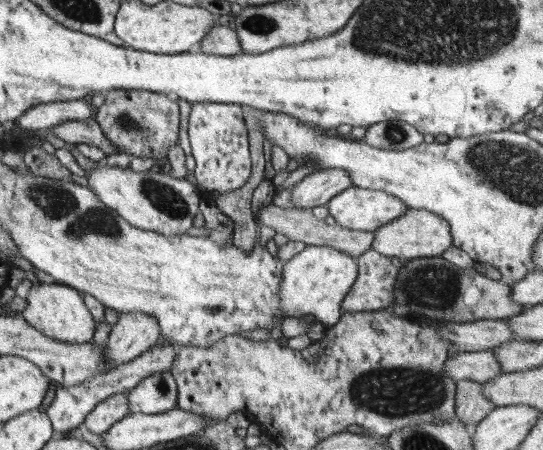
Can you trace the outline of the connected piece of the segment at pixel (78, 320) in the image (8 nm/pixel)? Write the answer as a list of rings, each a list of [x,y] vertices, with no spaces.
[[[42,284],[30,288],[28,298],[24,300],[26,308],[24,312],[20,312],[20,318],[24,322],[28,322],[30,326],[34,326],[36,330],[40,330],[42,334],[46,334],[48,338],[56,338],[56,340],[64,340],[64,342],[90,342],[92,334],[94,334],[94,322],[90,312],[86,310],[86,306],[82,304],[82,298],[78,296],[76,288],[70,286],[62,286],[62,284]]]

